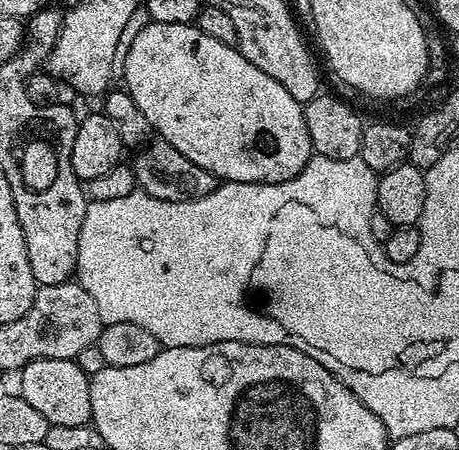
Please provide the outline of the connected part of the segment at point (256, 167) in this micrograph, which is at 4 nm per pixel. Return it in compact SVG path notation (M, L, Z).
M148 21L146 25L136 32L135 39L132 42L130 39L126 43L125 53L121 58L121 78L123 74L124 83L122 82L122 85L125 87L127 95L133 100L133 104L137 104L141 116L145 116L148 127L152 131L155 129L154 133L158 137L164 138L169 144L173 144L173 148L177 148L177 152L181 152L181 156L185 156L185 160L193 160L193 164L201 164L201 168L213 172L216 179L223 182L277 184L278 182L293 180L305 168L313 155L313 151L309 140L309 128L305 128L304 103L293 100L293 96L289 96L289 92L285 92L285 88L281 88L281 84L277 84L277 80L273 80L273 76L265 76L265 72L261 72L261 68L249 64L249 60L245 60L245 56L235 46L221 44L221 40L213 40L213 36L205 36L205 32L201 32L198 25L161 24L152 21Z

